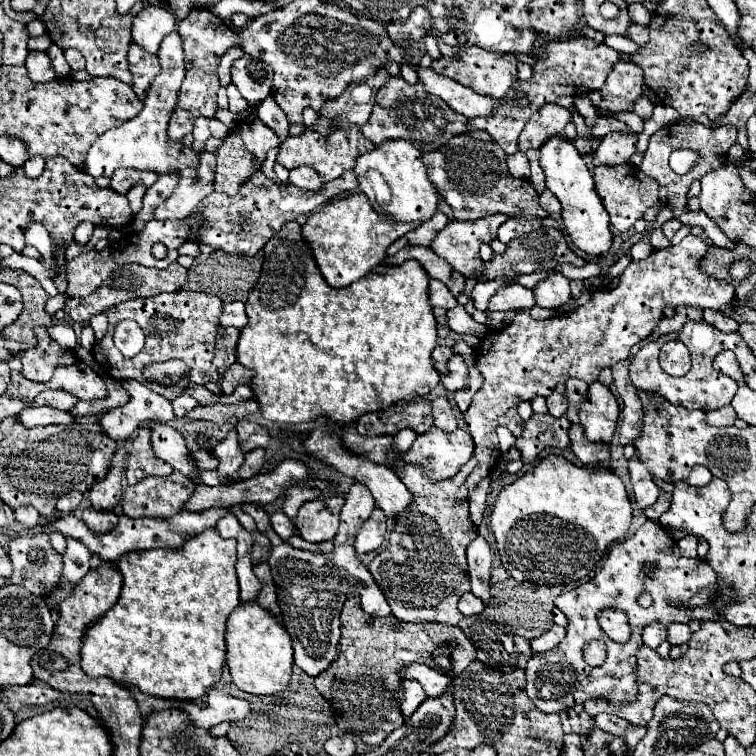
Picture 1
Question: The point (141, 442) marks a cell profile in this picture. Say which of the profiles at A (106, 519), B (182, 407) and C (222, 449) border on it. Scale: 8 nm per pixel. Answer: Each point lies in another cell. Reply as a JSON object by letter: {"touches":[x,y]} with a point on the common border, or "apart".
{"A":"apart","B":"apart","C":"apart"}

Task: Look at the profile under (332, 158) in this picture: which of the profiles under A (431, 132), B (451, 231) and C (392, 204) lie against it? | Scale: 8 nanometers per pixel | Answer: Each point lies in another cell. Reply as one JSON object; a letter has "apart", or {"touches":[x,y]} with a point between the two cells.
{"A":{"touches":[366,137]},"B":"apart","C":{"touches":[360,154]}}

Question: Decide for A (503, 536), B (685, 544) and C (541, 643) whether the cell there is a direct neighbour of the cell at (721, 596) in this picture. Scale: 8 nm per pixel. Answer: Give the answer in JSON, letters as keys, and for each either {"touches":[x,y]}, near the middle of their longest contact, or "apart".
{"A":{"touches":[602,560]},"B":{"touches":[682,554]},"C":{"touches":[555,645]}}

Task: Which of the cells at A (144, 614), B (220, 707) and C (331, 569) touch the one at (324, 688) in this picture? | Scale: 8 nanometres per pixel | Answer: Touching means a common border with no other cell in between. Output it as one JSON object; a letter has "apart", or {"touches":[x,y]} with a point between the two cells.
{"A":"apart","B":"apart","C":{"touches":[369,613]}}

